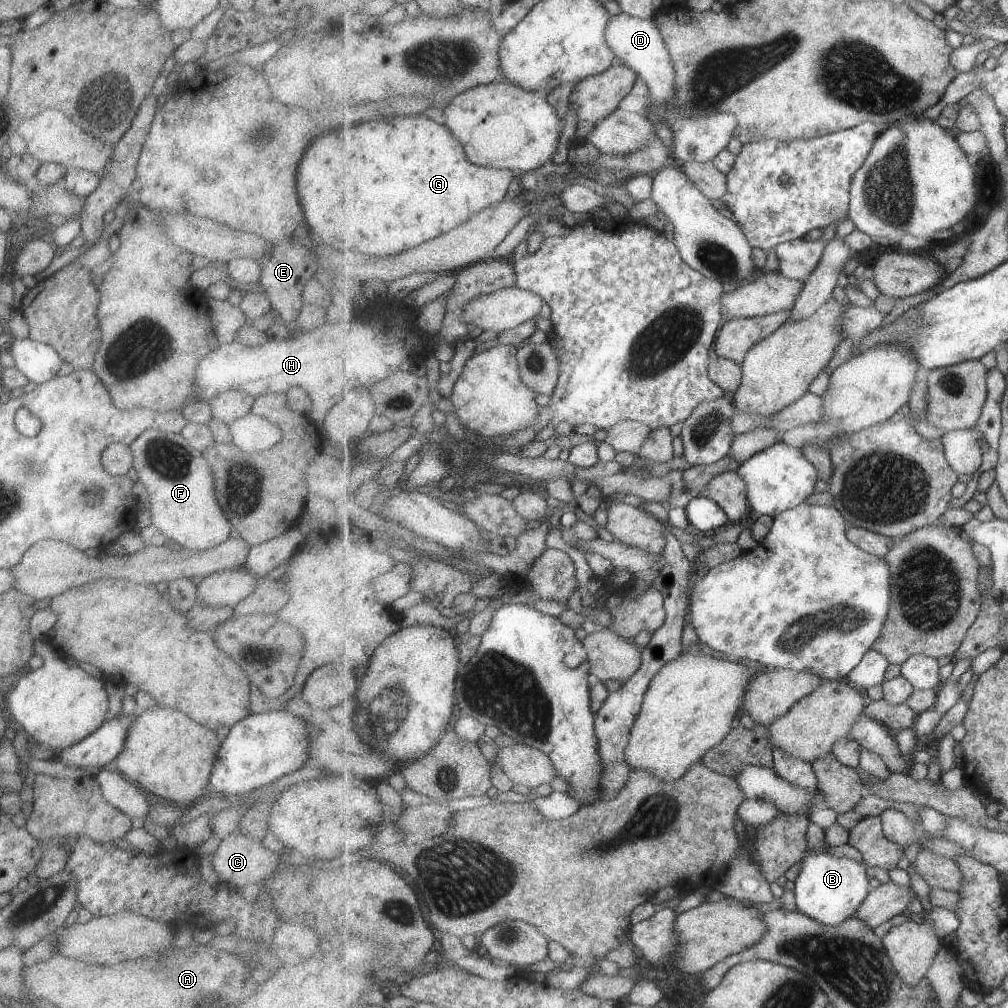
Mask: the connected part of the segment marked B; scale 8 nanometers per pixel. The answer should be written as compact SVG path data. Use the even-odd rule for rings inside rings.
M811 823L808 830L808 842L811 853L803 858L802 869L795 880L794 896L797 910L807 914L809 918L826 924L827 926L839 926L848 918L853 918L865 898L869 896L871 887L867 876L868 865L857 862L851 858L837 858L833 854L821 852L825 842L827 831L821 826Z

